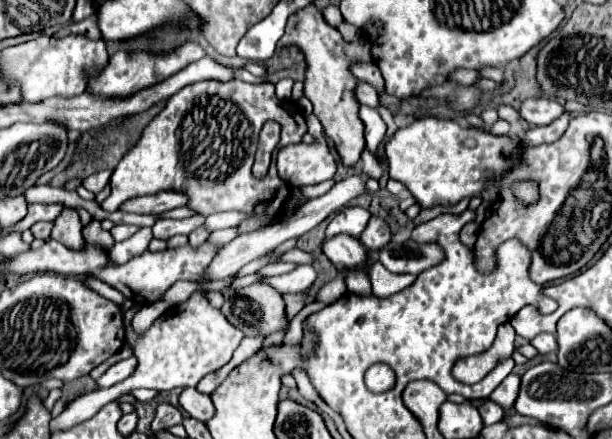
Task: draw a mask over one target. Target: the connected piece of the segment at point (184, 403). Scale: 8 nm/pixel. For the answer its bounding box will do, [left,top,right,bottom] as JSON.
[180,388,216,422]

